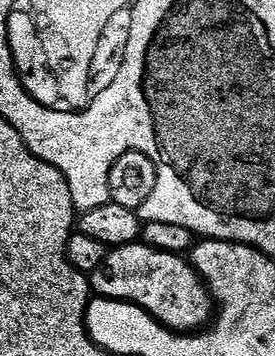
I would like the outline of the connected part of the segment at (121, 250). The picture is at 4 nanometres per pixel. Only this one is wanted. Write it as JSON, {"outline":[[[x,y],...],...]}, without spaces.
{"outline":[[[145,244],[120,246],[107,253],[104,264],[89,279],[91,291],[97,297],[136,304],[170,330],[197,332],[212,318],[212,295],[197,270],[180,254],[169,254]]]}

